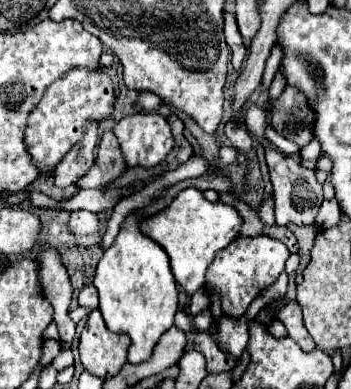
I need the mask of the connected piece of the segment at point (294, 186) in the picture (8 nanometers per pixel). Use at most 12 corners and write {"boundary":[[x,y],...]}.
{"boundary":[[266,148],[276,224],[310,226],[322,186],[314,170]]}

